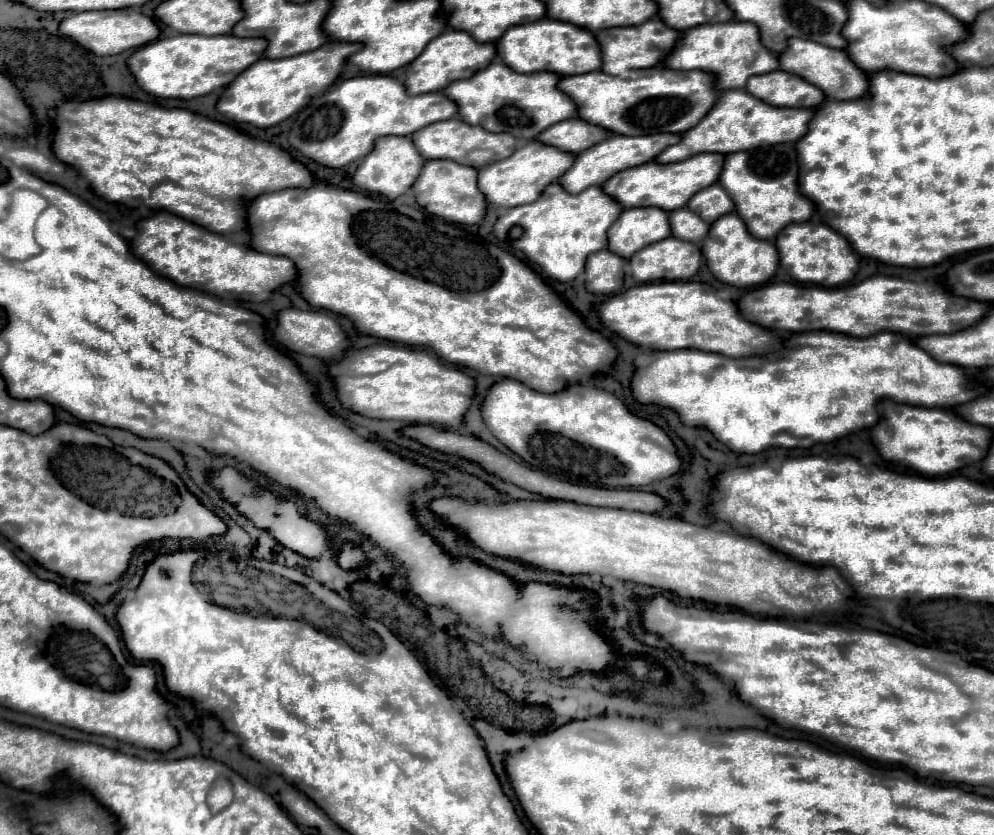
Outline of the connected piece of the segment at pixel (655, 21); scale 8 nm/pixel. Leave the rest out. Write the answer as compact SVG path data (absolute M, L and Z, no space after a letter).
M651 18L637 26L609 28L607 32L597 32L595 40L599 40L599 48L601 48L601 62L603 62L601 72L617 76L631 68L657 66L663 60L663 56L673 48L673 44L677 40L677 30L665 26L659 18Z

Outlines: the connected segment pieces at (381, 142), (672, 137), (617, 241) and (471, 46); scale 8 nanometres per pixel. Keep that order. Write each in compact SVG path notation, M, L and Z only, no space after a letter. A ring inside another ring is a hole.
M381 136L379 140L375 140L373 150L357 166L357 170L353 174L353 184L367 192L381 194L381 196L393 200L411 188L411 184L419 176L423 162L425 160L419 156L419 152L415 152L415 146L411 144L409 136Z
M651 134L651 136L609 136L607 140L579 152L571 164L571 168L559 178L559 184L569 194L579 194L589 186L601 186L603 180L609 180L615 172L645 164L653 160L661 150L679 142L679 134Z
M627 208L607 230L607 250L629 260L639 248L669 236L667 212L661 208Z
M447 28L443 34L433 38L425 50L407 66L407 78L403 84L407 84L407 92L411 92L411 96L419 92L439 92L455 80L473 76L477 70L485 68L493 56L493 44L477 44L471 40L471 36L467 36L467 32L455 32Z

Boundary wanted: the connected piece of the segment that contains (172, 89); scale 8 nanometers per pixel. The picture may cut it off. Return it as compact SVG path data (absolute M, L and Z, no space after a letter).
M177 34L169 38L157 38L139 50L135 50L127 66L139 84L139 88L157 98L197 98L205 96L217 88L225 88L243 68L251 66L263 56L267 48L265 40L225 36L197 36L197 34Z

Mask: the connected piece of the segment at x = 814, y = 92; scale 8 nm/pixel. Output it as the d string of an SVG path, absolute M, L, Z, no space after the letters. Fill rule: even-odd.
M783 70L751 76L745 90L761 102L779 108L815 108L825 100L825 94L817 86Z

